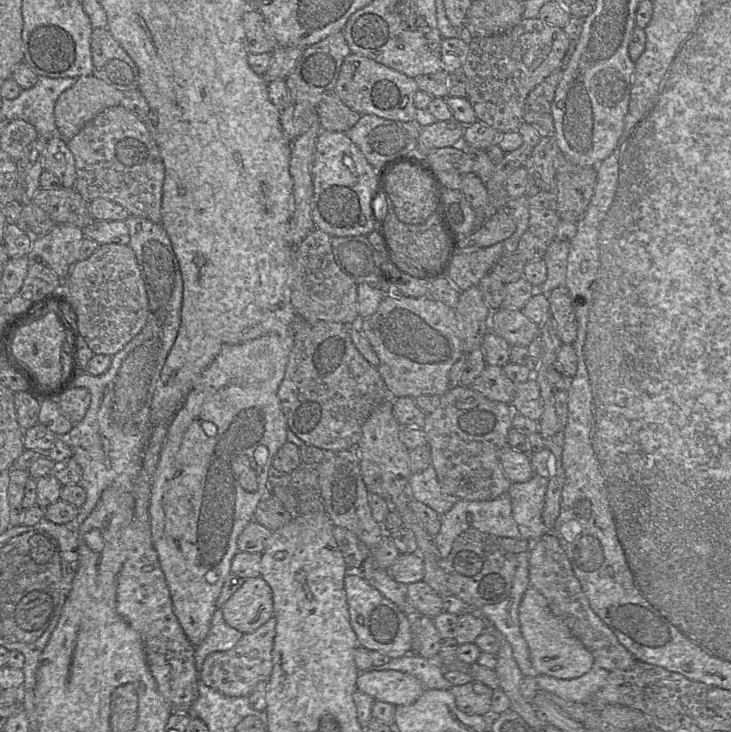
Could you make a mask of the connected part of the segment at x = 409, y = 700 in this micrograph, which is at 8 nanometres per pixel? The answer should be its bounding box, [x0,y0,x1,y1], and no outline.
[356,670,425,706]

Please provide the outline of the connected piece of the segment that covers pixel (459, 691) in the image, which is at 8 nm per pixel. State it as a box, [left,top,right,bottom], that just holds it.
[452,682,493,716]

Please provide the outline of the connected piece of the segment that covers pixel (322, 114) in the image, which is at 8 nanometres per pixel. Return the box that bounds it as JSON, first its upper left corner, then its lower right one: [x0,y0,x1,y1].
[317,90,361,132]

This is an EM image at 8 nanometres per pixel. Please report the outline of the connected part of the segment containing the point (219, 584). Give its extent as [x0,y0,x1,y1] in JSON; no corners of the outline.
[149,333,294,646]

